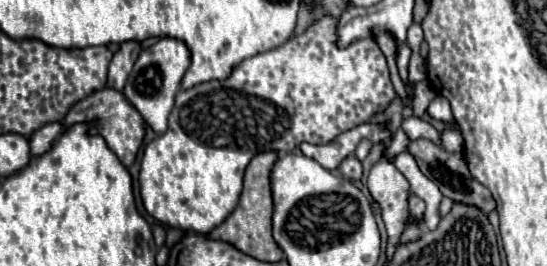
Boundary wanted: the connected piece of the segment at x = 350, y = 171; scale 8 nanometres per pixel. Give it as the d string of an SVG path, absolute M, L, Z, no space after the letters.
M350 155L350 157L346 157L346 159L340 163L340 171L342 171L342 175L348 177L348 179L360 179L360 177L362 177L362 163L360 163L354 155Z

